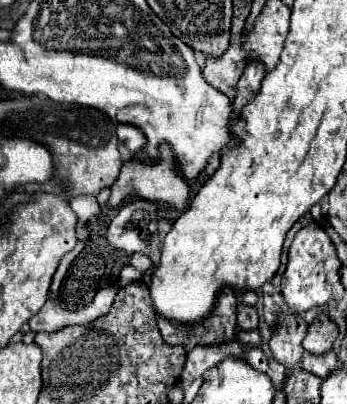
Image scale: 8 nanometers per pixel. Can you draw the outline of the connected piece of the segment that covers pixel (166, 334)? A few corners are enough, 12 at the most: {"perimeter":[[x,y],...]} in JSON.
{"perimeter":[[223,291],[215,315],[179,329],[157,317],[169,345],[191,353],[237,339],[237,295]]}

